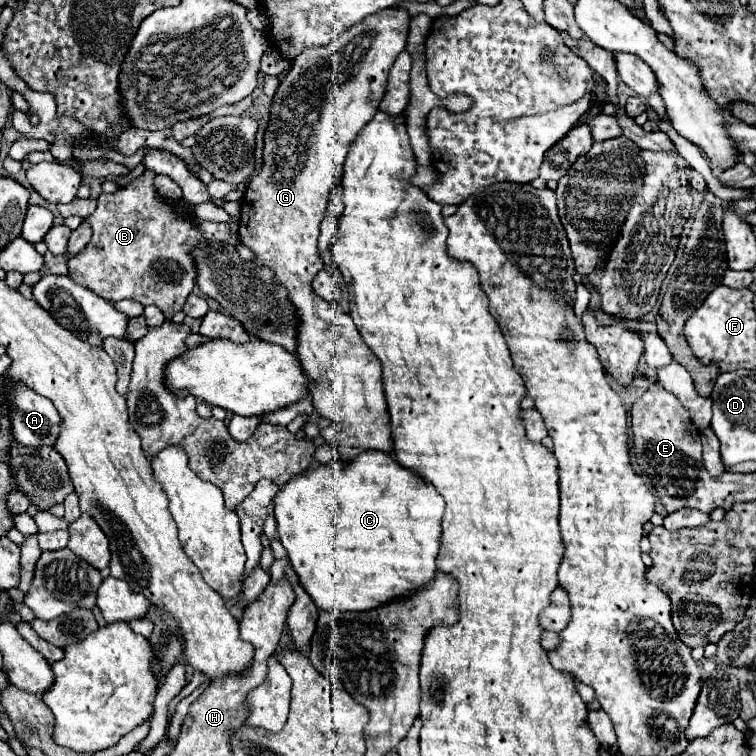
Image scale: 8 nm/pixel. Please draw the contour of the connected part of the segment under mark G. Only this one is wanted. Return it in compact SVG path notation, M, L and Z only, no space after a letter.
M405 9L379 11L379 15L369 15L369 19L363 19L363 23L339 35L335 43L327 47L313 47L295 57L291 71L281 79L277 95L273 97L271 119L265 133L263 171L255 179L251 179L245 191L245 199L241 201L241 243L257 253L257 265L271 267L279 283L289 289L289 299L293 301L301 317L297 357L301 359L303 373L307 375L307 379L311 379L311 397L315 409L319 411L319 415L329 417L333 423L331 427L323 429L321 435L327 439L329 445L341 449L341 461L351 461L353 457L369 449L391 453L391 419L387 415L379 359L363 343L351 315L347 315L343 307L335 307L325 299L317 297L311 289L315 273L323 269L323 259L317 249L317 237L321 221L325 217L329 193L333 185L341 183L347 151L357 133L371 121L371 115L375 115L375 111L379 109L379 103L385 95L389 69L407 45L409 21L411 19Z

